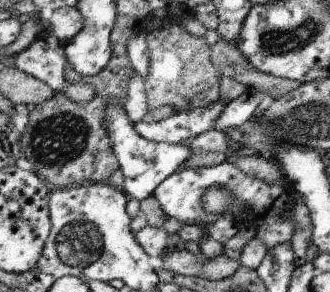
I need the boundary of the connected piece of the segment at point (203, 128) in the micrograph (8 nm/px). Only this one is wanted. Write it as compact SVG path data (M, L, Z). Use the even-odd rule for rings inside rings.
M222 98L208 107L177 112L156 123L145 123L141 120L135 124L135 129L148 141L181 144L185 139L215 130L213 123L221 117L227 103L227 99Z

